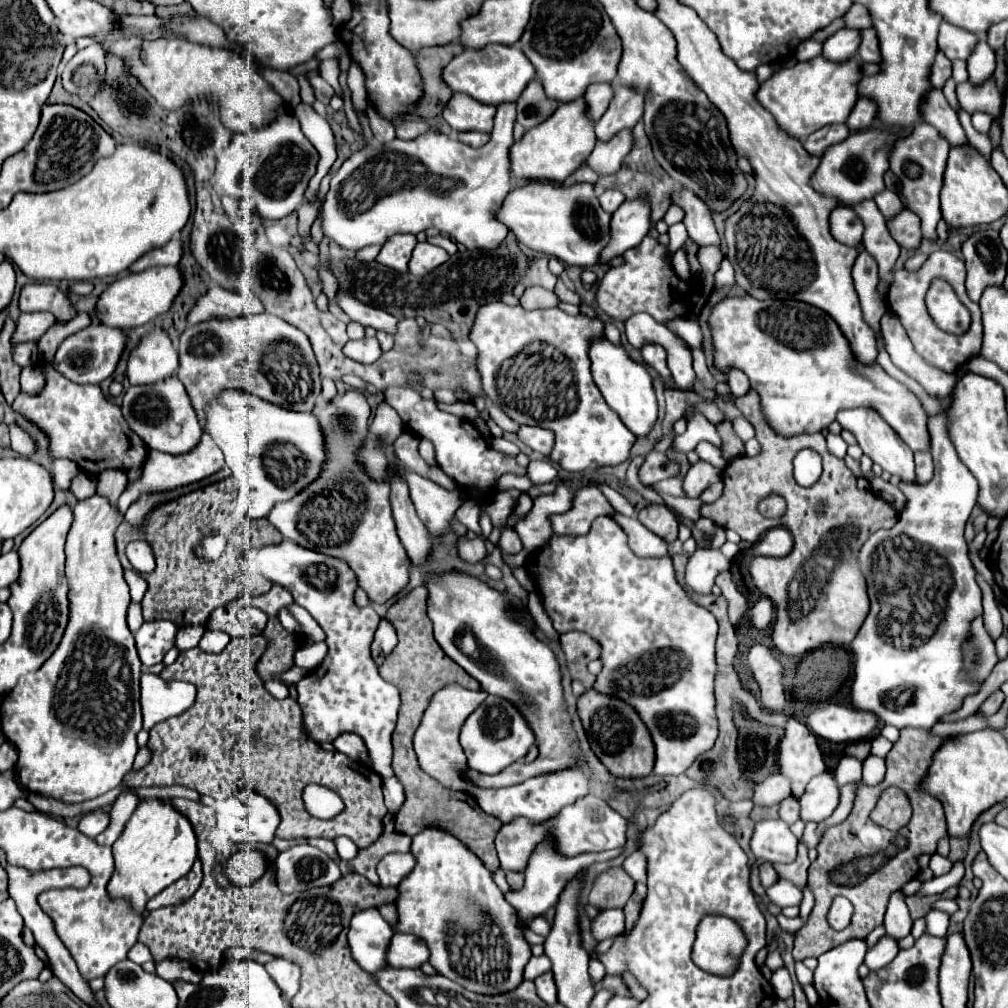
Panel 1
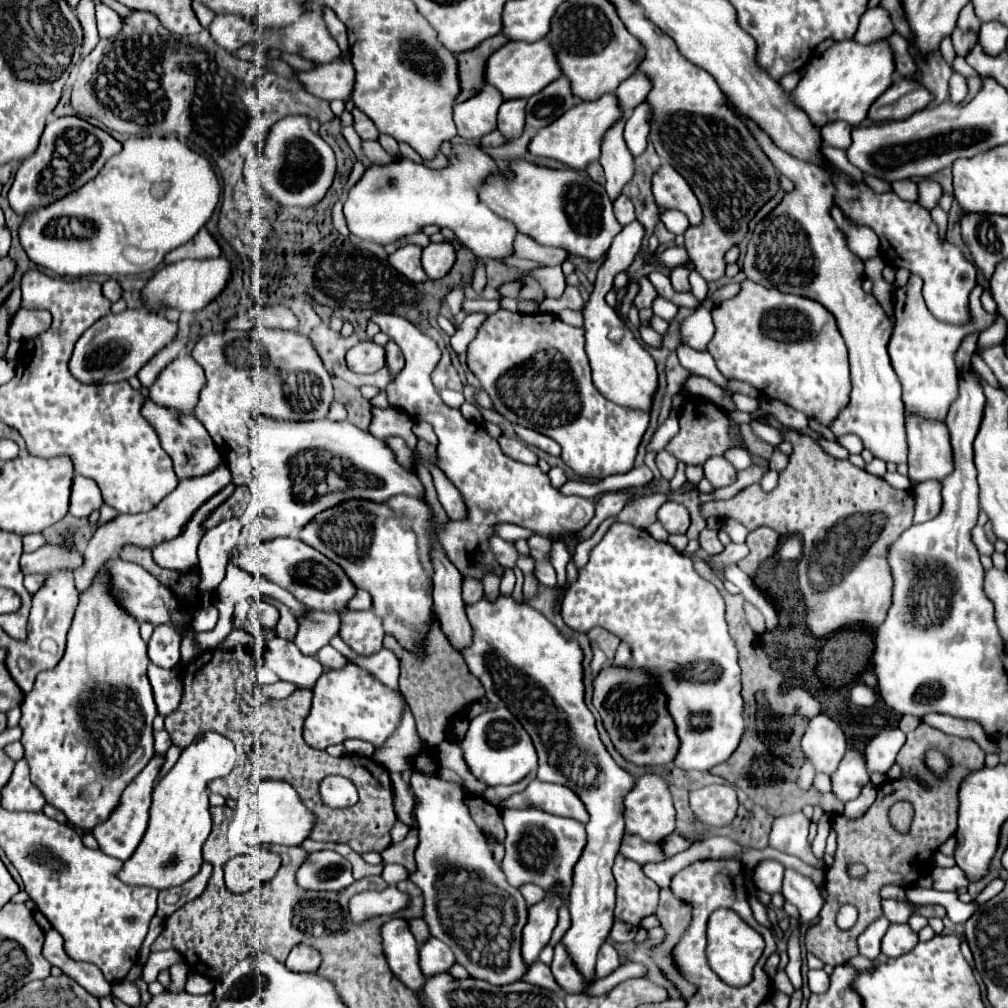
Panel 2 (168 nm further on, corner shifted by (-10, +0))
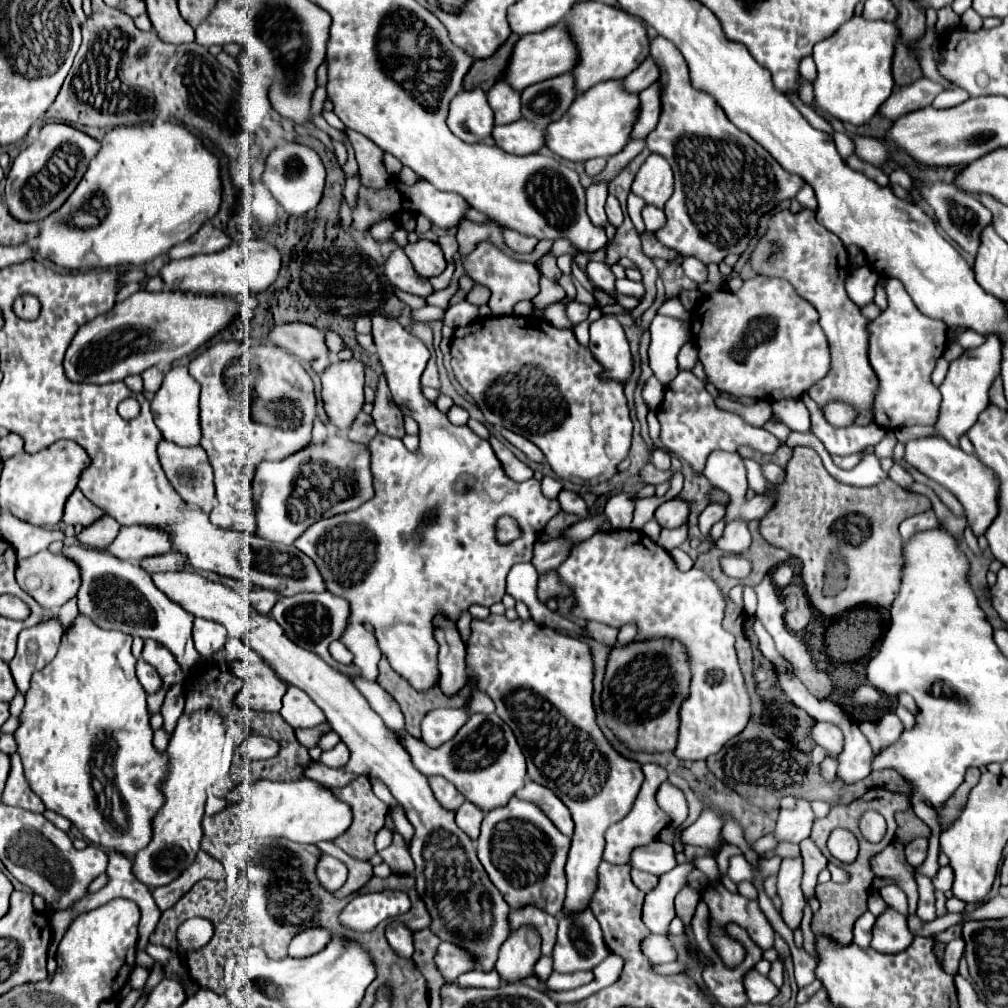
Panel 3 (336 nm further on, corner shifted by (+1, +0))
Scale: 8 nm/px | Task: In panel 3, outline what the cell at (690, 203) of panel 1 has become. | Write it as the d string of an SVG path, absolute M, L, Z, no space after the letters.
M650 154L636 174L632 192L646 200L646 204L664 208L674 192L674 176L670 164L658 154Z

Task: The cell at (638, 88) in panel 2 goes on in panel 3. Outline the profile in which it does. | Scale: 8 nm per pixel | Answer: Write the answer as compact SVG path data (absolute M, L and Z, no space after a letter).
M646 58L636 70L632 70L624 80L622 80L622 86L626 92L630 94L638 94L642 92L644 88L652 86L656 82L656 64L652 64L652 58Z

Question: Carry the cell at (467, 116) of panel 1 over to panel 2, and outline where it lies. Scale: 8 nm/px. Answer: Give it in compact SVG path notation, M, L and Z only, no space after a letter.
M485 84L473 98L455 104L455 126L457 134L465 140L481 140L485 134L497 128L497 110L503 102L497 88Z

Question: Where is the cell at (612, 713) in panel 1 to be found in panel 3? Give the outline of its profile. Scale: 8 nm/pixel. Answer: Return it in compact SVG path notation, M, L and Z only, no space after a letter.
M650 640L614 646L608 656L600 694L606 726L630 750L672 752L676 748L678 708L682 696L688 694L688 680L688 660L680 644Z

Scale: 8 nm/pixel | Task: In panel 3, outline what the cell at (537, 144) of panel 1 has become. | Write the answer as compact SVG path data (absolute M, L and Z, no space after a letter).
M608 80L592 86L588 92L576 96L568 112L546 126L546 146L560 158L570 162L586 162L590 158L610 158L618 154L628 142L628 128L636 118L638 96L622 90L620 82Z

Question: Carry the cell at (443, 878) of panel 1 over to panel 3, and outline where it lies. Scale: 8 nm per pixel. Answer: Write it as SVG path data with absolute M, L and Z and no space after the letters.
M194 572L152 574L152 580L170 600L182 604L190 614L214 620L228 630L228 636L248 642L280 674L280 678L302 688L320 706L332 730L340 732L352 756L350 762L338 770L314 770L312 766L306 766L306 776L310 780L320 780L322 784L336 788L348 784L356 774L364 774L368 778L378 776L390 788L392 796L404 806L406 818L414 826L410 856L416 864L416 890L422 896L432 918L428 926L430 932L434 932L440 940L454 942L468 954L472 954L478 970L494 970L498 950L510 934L510 906L478 862L476 848L468 834L458 828L454 812L446 810L434 798L426 776L412 768L406 748L392 736L382 718L370 708L368 700L358 692L348 676L328 666L314 652L308 652L288 640L274 618L258 614L252 604L248 604L246 596L240 596L222 584L210 582Z

